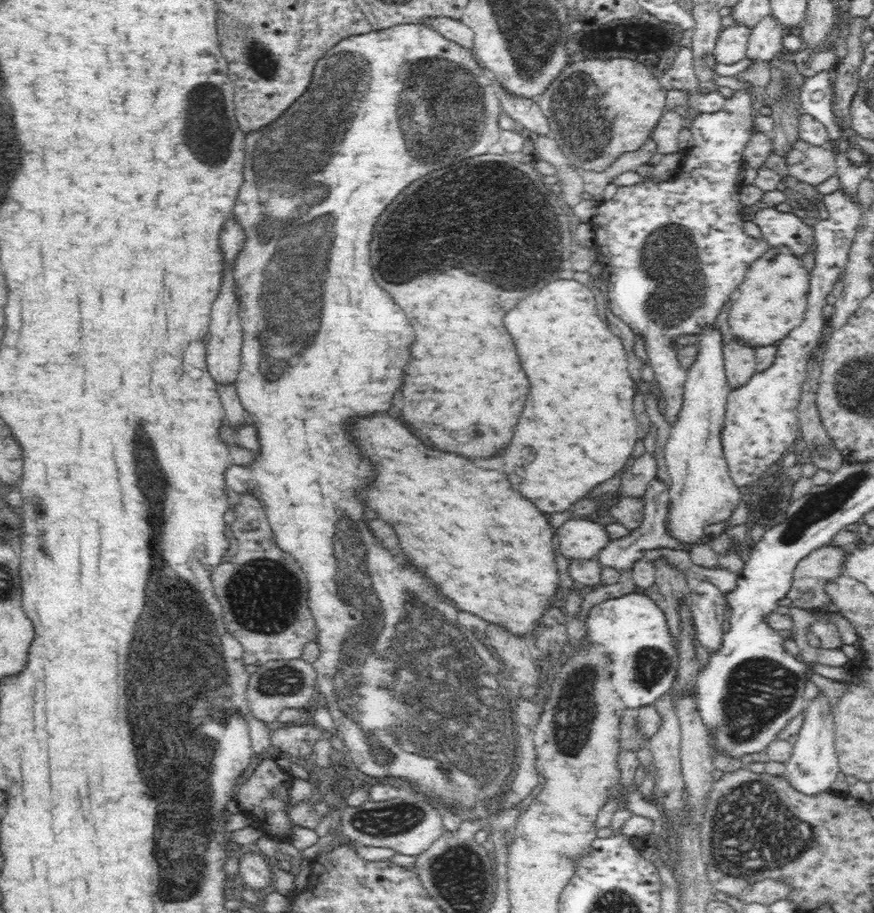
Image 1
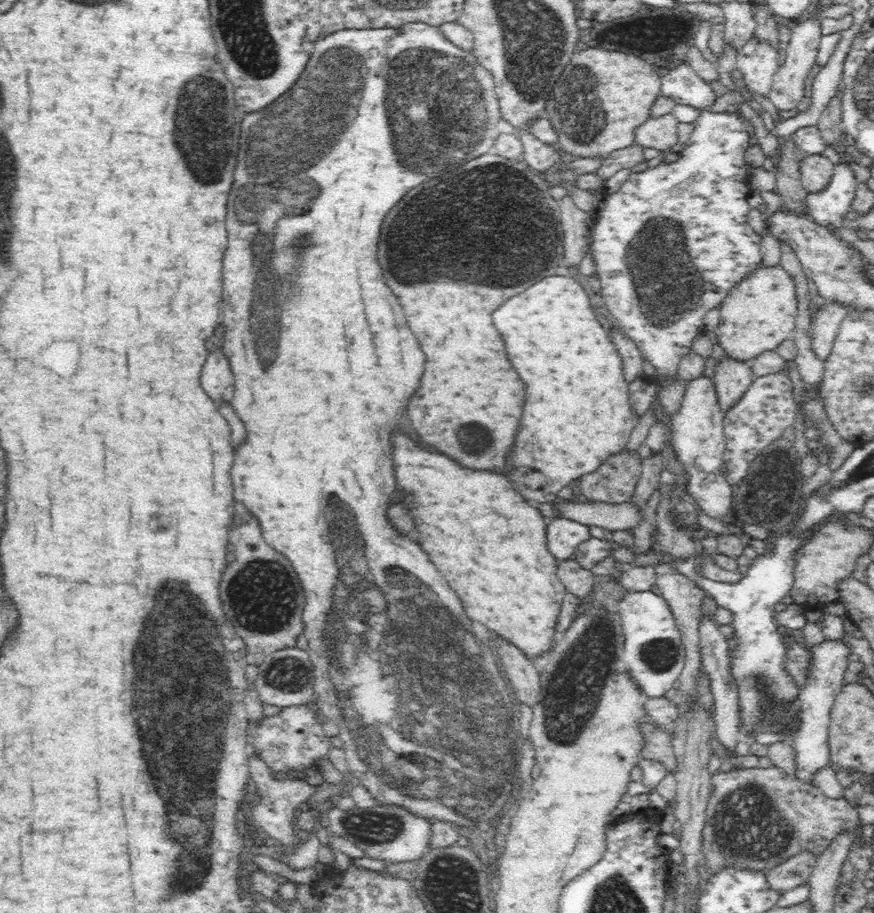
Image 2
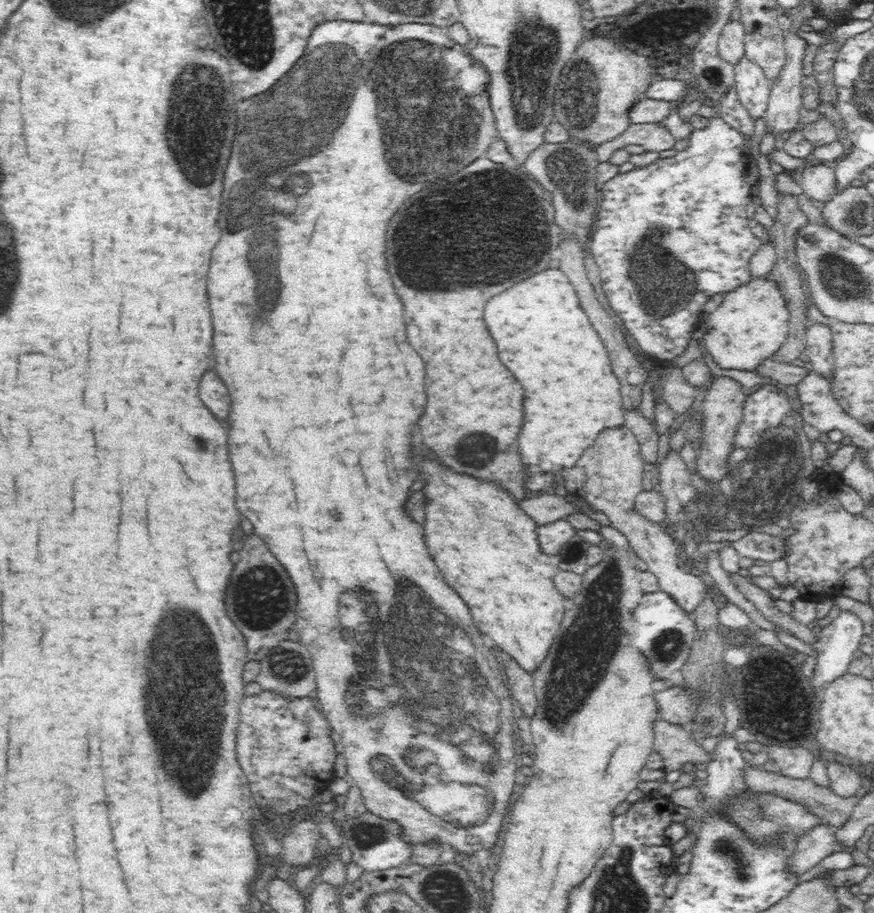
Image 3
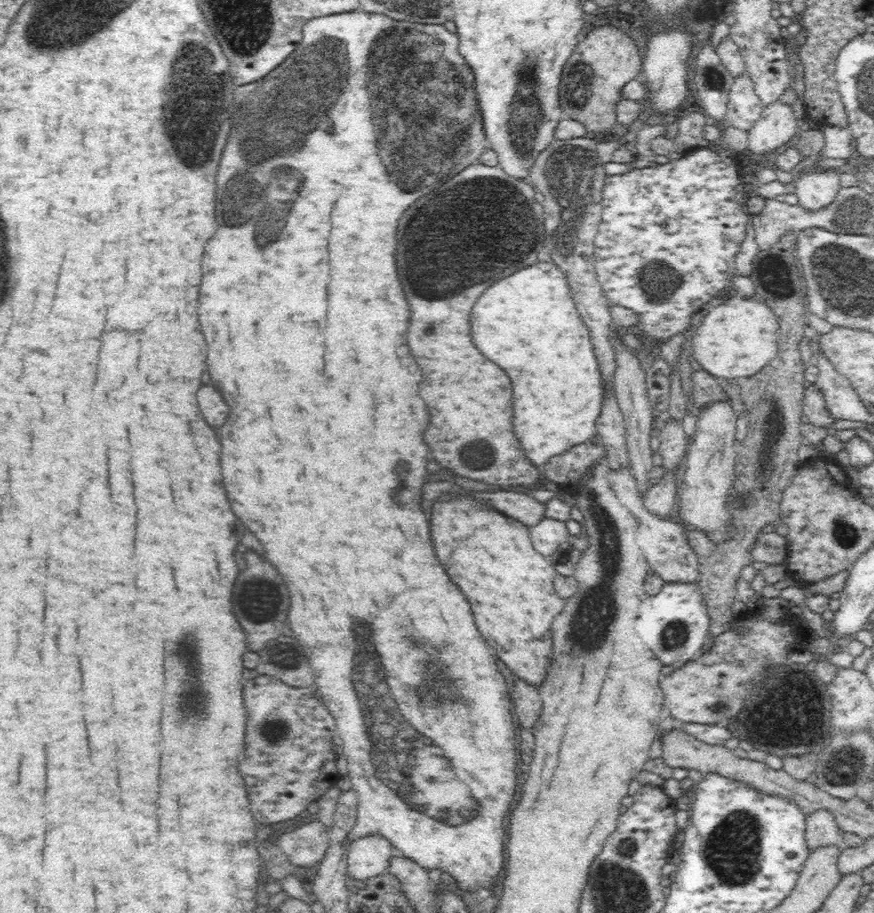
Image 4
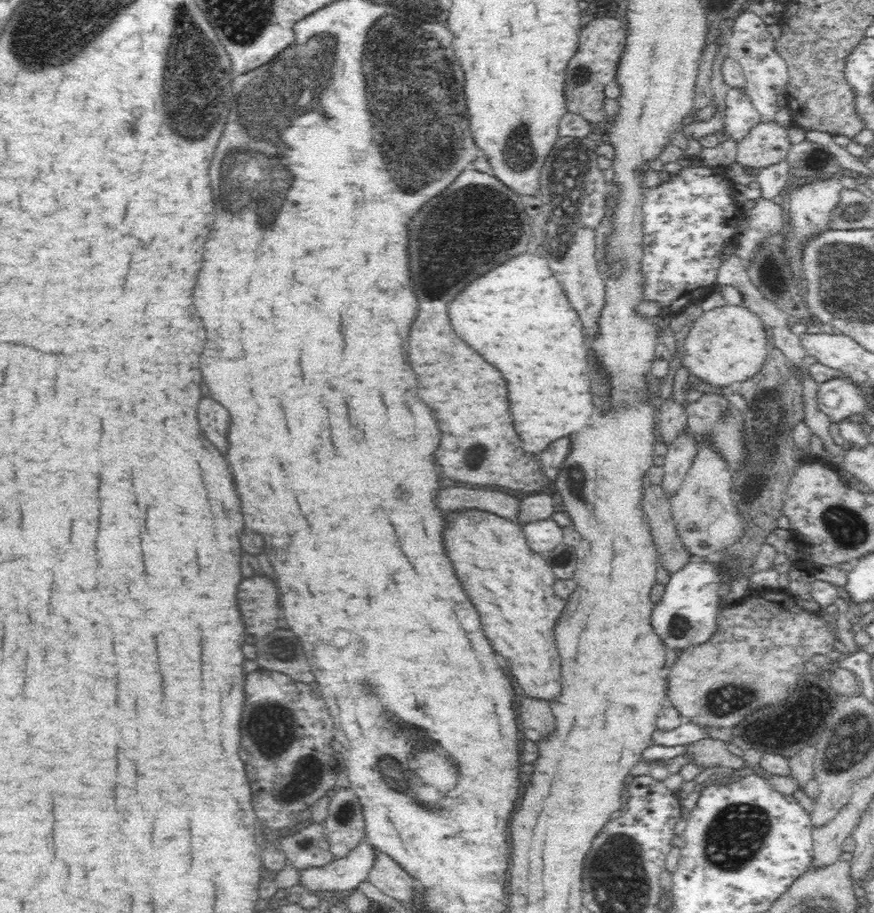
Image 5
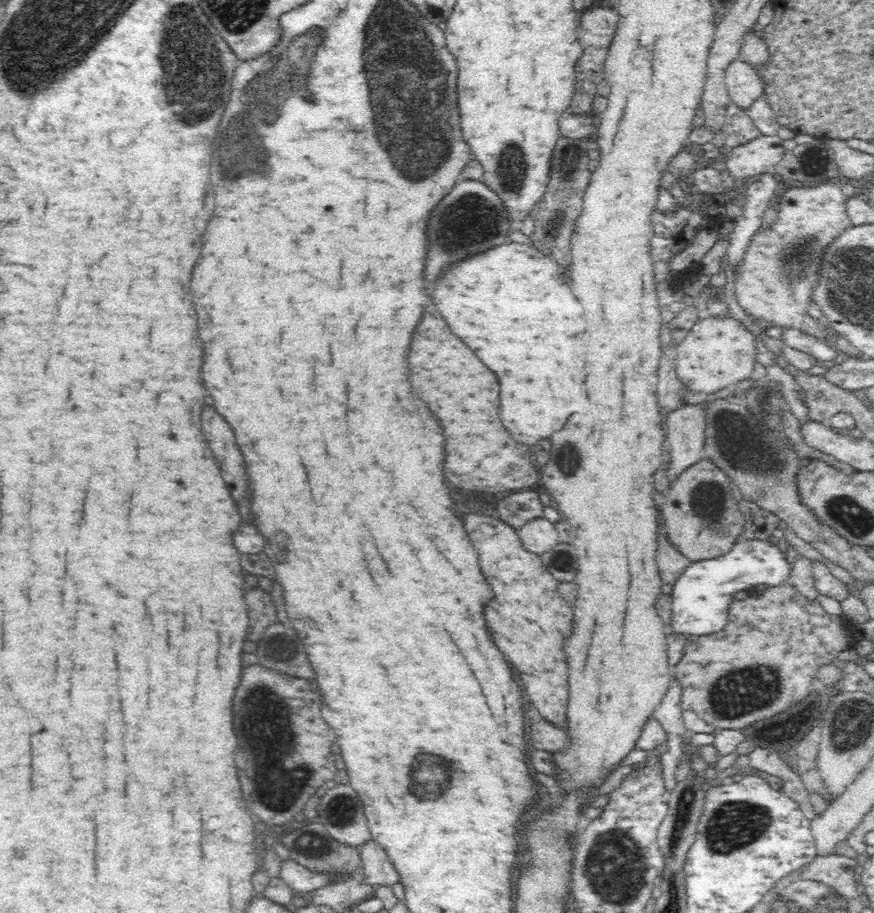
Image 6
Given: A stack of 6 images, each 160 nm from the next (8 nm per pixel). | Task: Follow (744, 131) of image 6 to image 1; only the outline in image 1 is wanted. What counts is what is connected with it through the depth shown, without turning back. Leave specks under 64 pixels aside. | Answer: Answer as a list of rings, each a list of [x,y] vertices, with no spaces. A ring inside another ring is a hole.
[[[773,15],[762,18],[751,30],[745,56],[755,62],[772,60],[783,50],[782,42],[787,29]]]

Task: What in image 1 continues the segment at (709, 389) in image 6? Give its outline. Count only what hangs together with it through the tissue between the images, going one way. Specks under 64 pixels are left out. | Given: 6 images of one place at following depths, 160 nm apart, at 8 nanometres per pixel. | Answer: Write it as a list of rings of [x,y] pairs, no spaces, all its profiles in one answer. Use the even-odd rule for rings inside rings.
[[[787,245],[770,247],[760,255],[747,270],[746,278],[737,289],[736,296],[731,299],[730,310],[728,310],[728,325],[734,340],[744,343],[748,347],[771,346],[783,341],[788,333],[797,328],[804,321],[808,306],[808,294],[810,294],[810,276],[802,263],[800,256],[796,256]]]

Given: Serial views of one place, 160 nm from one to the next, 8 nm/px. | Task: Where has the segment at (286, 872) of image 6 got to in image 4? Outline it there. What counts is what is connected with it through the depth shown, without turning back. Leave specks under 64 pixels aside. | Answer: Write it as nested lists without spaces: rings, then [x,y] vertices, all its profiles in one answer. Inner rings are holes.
[[[366,836],[352,841],[348,848],[346,876],[366,881],[387,872],[390,859],[398,854],[382,836]]]

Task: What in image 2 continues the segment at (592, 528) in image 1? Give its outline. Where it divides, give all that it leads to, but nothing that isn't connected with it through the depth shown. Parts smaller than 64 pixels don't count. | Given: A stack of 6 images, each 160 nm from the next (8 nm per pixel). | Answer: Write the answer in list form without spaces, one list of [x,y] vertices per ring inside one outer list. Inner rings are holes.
[[[556,517],[547,523],[547,547],[557,560],[568,560],[576,548],[592,537],[589,526],[574,520]]]

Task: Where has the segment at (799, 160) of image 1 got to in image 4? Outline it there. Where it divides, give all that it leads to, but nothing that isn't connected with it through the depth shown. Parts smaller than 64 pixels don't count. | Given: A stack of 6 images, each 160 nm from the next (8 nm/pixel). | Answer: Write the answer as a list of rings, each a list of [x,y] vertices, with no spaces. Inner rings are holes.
[[[828,168],[802,171],[794,183],[798,204],[808,210],[826,208],[841,189],[839,174]]]

